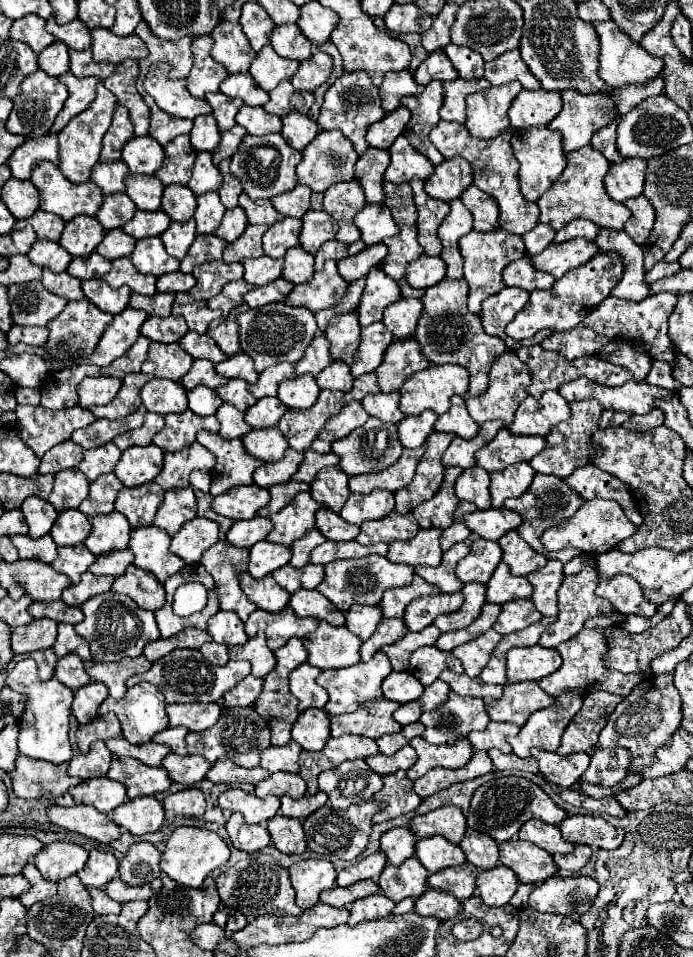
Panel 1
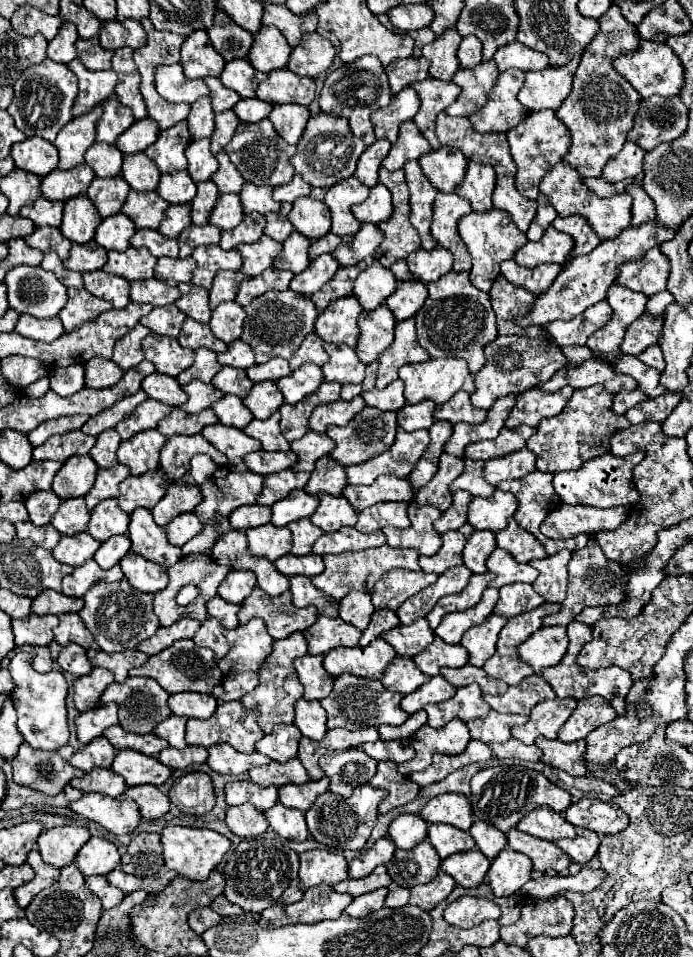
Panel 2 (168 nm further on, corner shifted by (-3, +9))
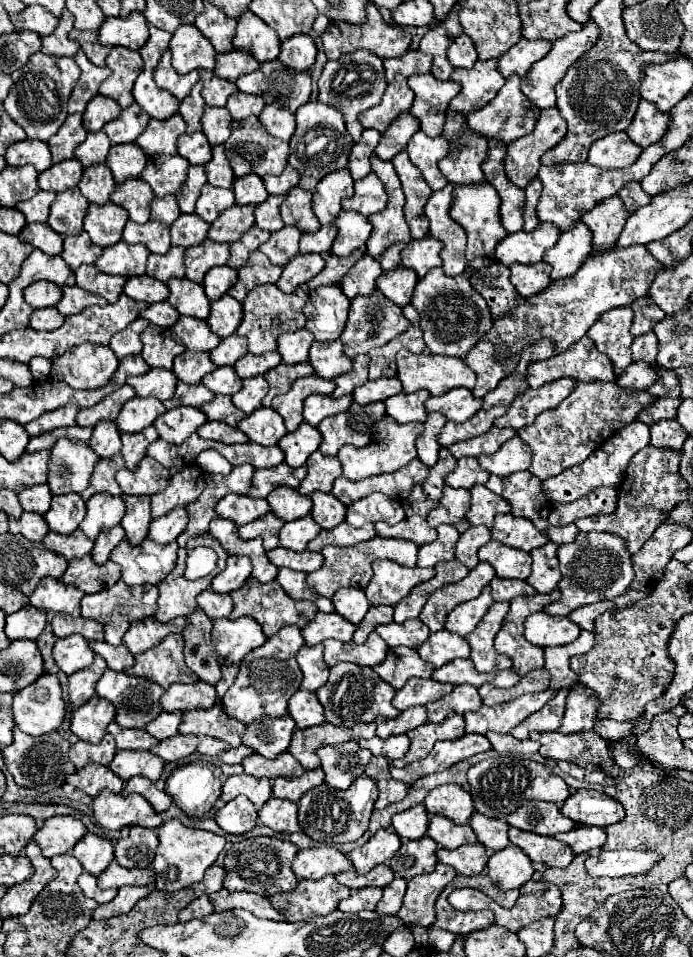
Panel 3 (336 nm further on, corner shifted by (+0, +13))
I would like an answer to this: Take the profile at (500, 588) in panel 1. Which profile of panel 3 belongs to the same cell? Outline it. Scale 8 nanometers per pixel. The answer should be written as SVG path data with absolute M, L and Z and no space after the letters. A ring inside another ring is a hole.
M489 541L479 549L479 561L487 561L493 565L497 577L511 577L511 579L527 579L531 573L531 555L499 541Z

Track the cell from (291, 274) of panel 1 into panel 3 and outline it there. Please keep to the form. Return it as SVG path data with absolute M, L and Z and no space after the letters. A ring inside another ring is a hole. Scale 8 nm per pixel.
M283 227L275 233L271 233L269 241L259 247L261 253L269 257L273 265L287 265L289 259L299 255L299 237L301 231L297 227Z

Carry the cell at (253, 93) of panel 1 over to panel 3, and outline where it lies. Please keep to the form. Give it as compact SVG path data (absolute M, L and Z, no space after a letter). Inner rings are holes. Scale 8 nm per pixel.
M233 49L233 51L217 55L217 65L213 73L221 79L231 79L235 83L241 75L255 71L255 67L259 67L259 63L247 51Z

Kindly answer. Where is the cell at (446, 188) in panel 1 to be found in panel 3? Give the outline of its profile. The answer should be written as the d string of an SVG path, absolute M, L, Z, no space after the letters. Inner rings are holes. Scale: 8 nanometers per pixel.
M423 131L415 133L407 145L407 153L409 153L411 163L421 169L425 181L429 183L429 187L433 191L439 191L447 185L447 179L441 175L437 165L443 159L443 155L449 153L449 149L451 147L445 137L429 139Z

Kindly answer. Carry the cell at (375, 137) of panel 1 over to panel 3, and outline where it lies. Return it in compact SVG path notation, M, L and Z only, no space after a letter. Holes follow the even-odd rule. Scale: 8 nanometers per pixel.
M397 75L393 83L389 83L381 103L373 109L367 109L359 121L365 129L377 129L377 131L387 131L387 127L403 113L409 111L413 103L415 93L407 85L407 77Z

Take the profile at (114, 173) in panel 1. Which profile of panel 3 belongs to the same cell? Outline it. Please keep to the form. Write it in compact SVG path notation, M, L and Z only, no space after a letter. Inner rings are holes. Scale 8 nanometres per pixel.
M103 131L97 133L89 133L87 139L75 149L75 159L79 159L83 163L83 167L91 167L91 165L99 165L107 161L111 149L111 141L107 139L107 135Z

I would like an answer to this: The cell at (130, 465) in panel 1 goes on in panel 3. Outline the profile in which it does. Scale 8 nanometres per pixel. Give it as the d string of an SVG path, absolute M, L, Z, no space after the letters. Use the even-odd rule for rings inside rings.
M151 425L139 433L121 433L121 439L123 439L121 455L125 459L125 467L135 469L139 465L139 461L147 455L149 443L159 439L159 435L157 435L157 429Z

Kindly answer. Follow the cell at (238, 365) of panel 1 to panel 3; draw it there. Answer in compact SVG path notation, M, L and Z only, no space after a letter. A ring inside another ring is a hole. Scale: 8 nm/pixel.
M231 335L221 339L221 343L211 351L211 361L215 365L233 365L233 363L219 363L219 361L237 361L247 353L247 341L239 335Z

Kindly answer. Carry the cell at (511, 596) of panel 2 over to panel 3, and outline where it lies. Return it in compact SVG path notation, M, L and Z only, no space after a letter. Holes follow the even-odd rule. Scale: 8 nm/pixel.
M495 577L491 581L491 595L495 601L511 601L519 595L535 595L537 591L527 583L527 581L521 581L521 579L499 579Z

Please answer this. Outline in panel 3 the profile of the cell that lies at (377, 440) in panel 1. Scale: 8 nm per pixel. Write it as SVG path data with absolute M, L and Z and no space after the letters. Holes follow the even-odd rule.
M379 401L371 405L353 403L345 413L323 419L317 425L323 437L319 451L327 457L335 457L343 445L353 445L357 449L365 447L367 443L371 443L375 423L379 423L383 415L385 415L385 405Z

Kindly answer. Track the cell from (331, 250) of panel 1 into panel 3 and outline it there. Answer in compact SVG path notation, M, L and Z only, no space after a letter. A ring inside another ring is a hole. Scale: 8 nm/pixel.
M321 227L317 233L303 233L299 247L301 253L327 253L337 237L335 227Z

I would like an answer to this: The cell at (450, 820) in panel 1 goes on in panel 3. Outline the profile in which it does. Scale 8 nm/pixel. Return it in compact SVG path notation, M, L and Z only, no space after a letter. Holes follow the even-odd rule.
M439 785L423 801L431 815L443 815L453 823L469 823L473 815L473 799L461 785Z

